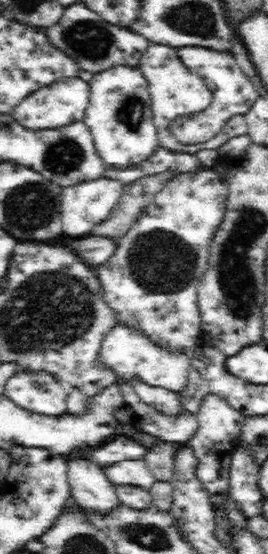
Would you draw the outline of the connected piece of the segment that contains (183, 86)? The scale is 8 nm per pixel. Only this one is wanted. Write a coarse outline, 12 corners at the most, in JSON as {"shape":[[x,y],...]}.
{"shape":[[173,48],[140,58],[159,147],[195,155],[248,132],[244,115],[207,143],[186,145],[171,122],[203,112],[212,90]]}

